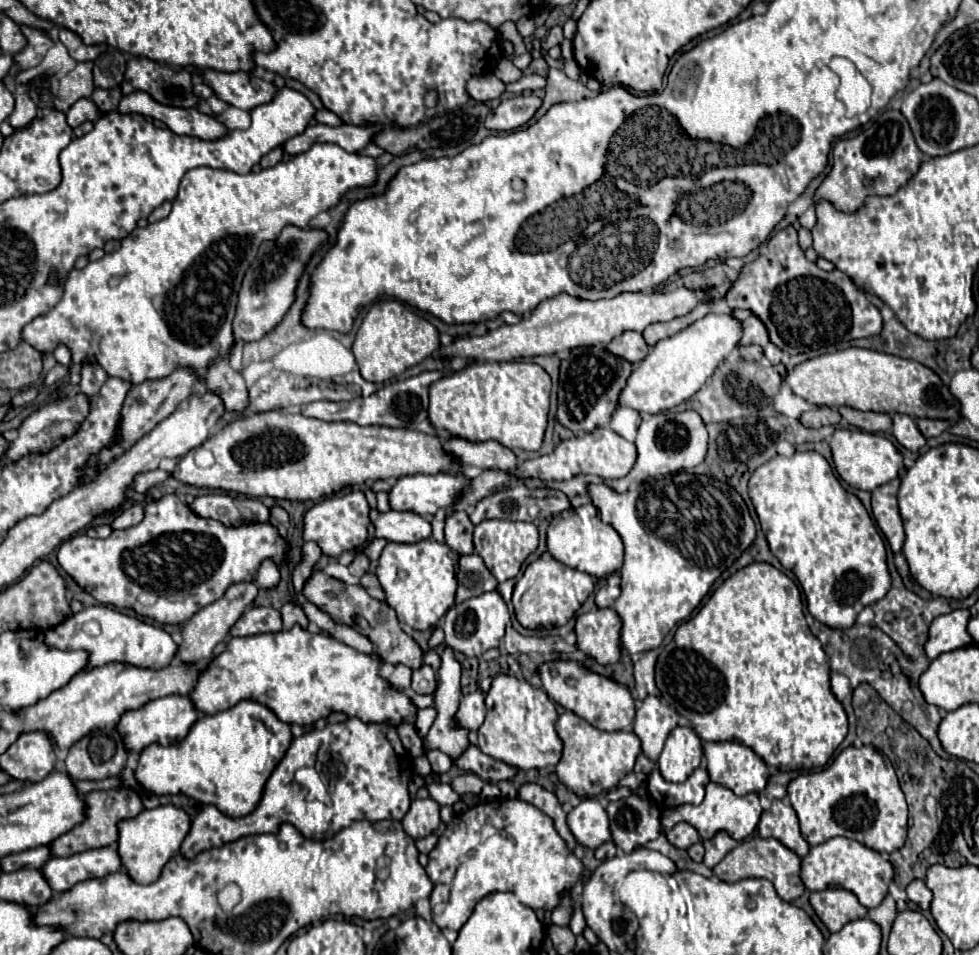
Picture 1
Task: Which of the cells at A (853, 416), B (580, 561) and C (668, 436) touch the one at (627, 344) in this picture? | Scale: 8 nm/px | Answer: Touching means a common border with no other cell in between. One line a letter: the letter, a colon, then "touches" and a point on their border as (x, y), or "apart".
A: apart
B: apart
C: apart

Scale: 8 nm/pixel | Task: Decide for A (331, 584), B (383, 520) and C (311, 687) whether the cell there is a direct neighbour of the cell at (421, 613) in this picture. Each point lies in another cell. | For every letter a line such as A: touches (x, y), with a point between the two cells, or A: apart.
A: touches (393, 610)
B: touches (408, 542)
C: apart

